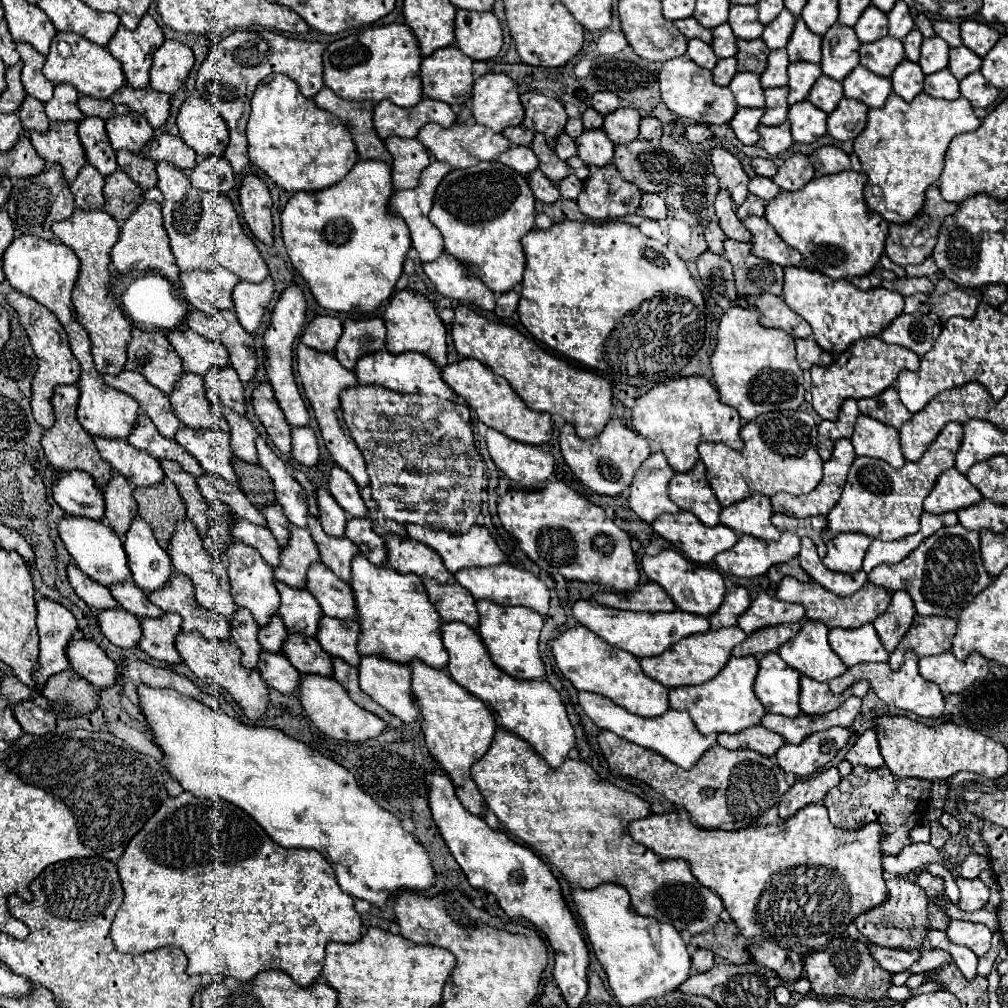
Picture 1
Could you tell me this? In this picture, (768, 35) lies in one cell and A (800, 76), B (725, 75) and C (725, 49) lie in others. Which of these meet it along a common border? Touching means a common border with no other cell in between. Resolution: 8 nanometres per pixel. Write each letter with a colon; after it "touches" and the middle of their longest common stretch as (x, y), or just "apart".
A: apart
B: apart
C: apart

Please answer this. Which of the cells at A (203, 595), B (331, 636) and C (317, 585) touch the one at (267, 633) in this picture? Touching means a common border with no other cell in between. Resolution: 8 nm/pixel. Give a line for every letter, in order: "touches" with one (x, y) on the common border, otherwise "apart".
A: apart
B: apart
C: apart

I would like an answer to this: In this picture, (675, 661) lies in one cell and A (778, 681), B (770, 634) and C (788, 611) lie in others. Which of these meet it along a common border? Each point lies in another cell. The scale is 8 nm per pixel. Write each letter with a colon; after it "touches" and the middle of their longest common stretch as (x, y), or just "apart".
A: apart
B: touches (737, 644)
C: touches (742, 628)

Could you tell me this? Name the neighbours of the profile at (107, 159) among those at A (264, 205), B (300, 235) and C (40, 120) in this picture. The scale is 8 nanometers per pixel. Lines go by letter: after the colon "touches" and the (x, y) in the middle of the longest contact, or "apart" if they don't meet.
A: apart
B: apart
C: apart

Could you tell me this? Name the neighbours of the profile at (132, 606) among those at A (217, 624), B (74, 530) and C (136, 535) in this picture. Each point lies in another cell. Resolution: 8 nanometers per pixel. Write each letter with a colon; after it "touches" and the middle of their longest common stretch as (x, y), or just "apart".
A: touches (155, 604)
B: touches (119, 582)
C: touches (138, 587)

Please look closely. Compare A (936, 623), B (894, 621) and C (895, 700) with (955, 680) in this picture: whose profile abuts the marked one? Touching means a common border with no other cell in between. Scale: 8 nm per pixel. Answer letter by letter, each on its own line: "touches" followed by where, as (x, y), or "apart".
A: touches (935, 654)
B: apart
C: touches (926, 679)

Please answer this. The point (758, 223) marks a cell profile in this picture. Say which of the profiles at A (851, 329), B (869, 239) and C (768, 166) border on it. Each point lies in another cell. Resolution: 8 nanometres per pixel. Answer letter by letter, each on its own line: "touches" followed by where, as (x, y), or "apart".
A: touches (792, 265)
B: touches (782, 239)
C: apart

